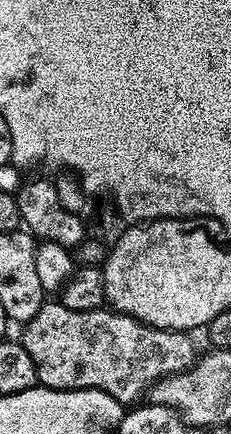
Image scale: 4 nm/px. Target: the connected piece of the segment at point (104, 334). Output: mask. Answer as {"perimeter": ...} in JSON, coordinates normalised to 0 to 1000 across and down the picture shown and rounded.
{"perimeter":[[[208,691],[182,710],[165,710],[165,719],[147,719],[147,728],[130,740],[100,744],[95,786],[113,811],[130,811],[130,829],[147,829],[147,848],[156,850],[156,878],[169,887],[208,889],[221,899],[455,899],[476,912],[494,912],[528,931],[571,931],[593,924],[589,915],[606,906],[628,906],[662,880],[693,871],[714,871],[723,862],[762,862],[775,853],[805,853],[831,841],[853,823],[857,806],[831,800],[831,788],[810,767],[792,760],[706,760],[701,756],[667,756],[636,751],[623,742],[602,742],[593,733],[571,733],[554,724],[511,724],[481,710],[437,710],[394,714],[390,719],[320,719],[303,710],[286,710],[255,691]]]}

